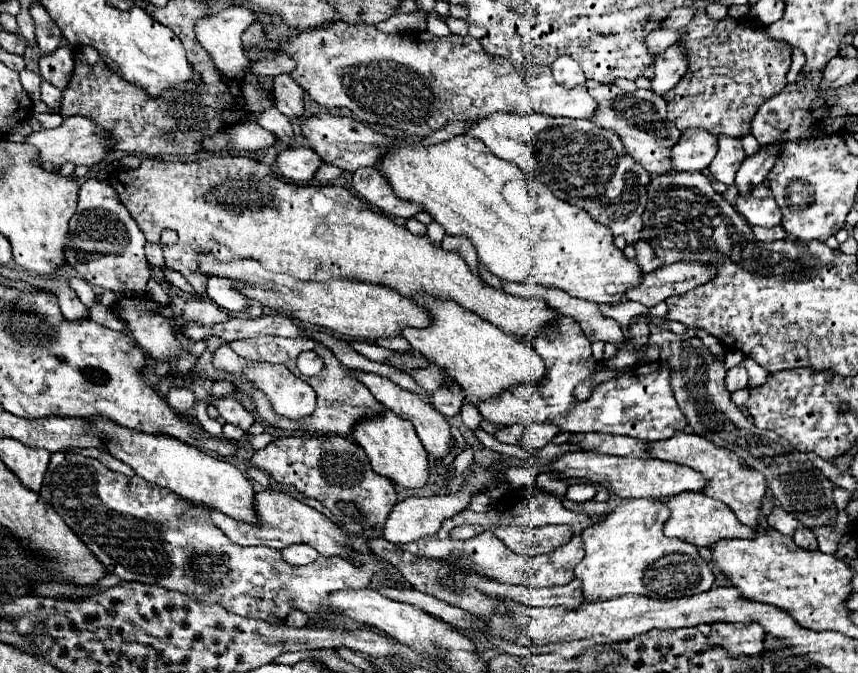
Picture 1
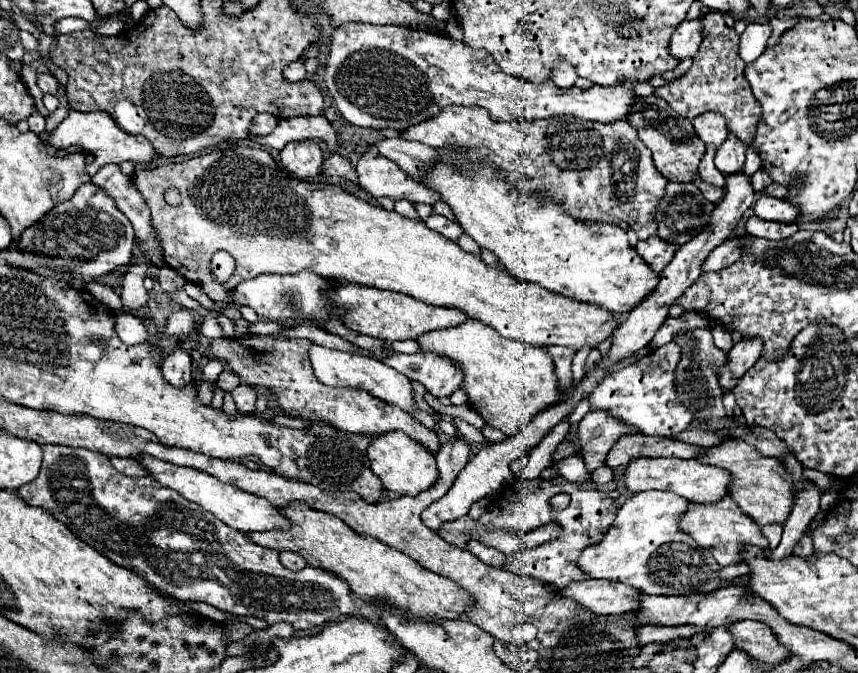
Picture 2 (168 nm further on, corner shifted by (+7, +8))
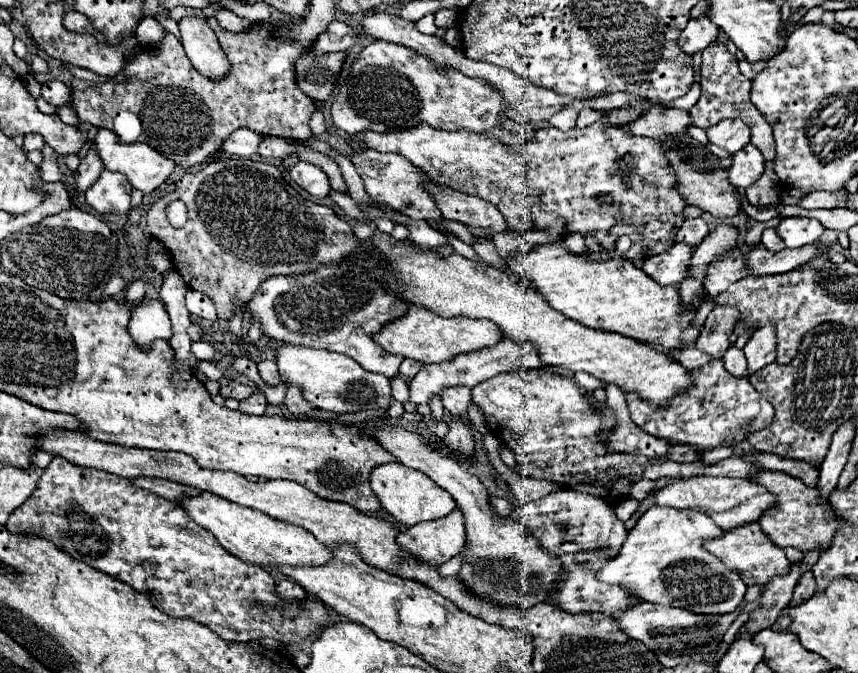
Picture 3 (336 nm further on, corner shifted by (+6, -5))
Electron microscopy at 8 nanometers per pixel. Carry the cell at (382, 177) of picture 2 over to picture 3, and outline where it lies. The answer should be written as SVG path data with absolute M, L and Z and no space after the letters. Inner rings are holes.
M365 150L353 154L355 168L359 176L363 178L365 190L369 198L377 204L385 204L389 208L395 208L415 220L425 220L425 218L441 218L441 210L437 204L419 188L419 176L423 176L423 170L417 170L409 160L395 153L381 153L377 150Z

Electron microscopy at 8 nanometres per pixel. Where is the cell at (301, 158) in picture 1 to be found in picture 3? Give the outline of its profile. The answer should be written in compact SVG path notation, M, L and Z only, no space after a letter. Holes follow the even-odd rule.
M299 162L295 164L291 170L291 180L295 184L299 184L303 190L307 190L311 196L317 196L317 198L323 198L329 194L331 186L329 186L329 178L327 174L315 166L315 164L309 164L309 162Z

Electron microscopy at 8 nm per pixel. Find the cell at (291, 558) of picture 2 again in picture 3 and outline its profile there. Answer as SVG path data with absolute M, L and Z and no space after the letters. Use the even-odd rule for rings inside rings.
M281 580L279 584L277 584L277 592L283 596L283 598L303 598L307 592L303 590L303 586L299 586L297 582L293 582L293 580Z

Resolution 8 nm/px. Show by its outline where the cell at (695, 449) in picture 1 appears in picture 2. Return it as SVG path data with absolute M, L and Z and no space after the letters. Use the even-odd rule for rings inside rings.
M732 439L718 447L704 449L704 455L700 457L700 461L728 469L732 473L730 495L738 503L738 507L746 515L750 515L758 525L770 525L770 523L784 525L786 523L792 511L794 491L790 491L790 475L786 475L786 467L782 467L780 459L758 455L758 451L754 451L754 447L750 447L748 443L740 439L738 441Z

